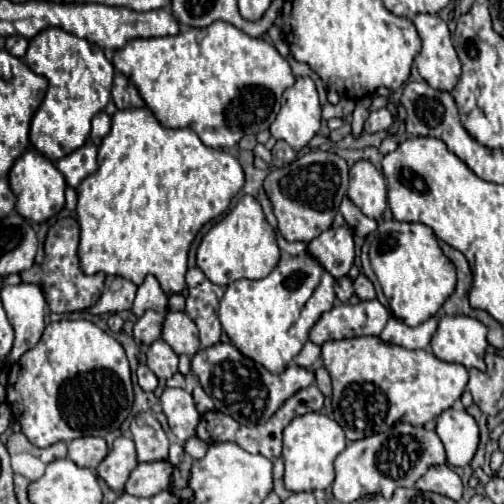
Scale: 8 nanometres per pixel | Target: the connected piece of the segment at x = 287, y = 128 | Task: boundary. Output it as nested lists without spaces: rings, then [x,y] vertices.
[[[310,76],[296,78],[294,86],[284,90],[282,108],[270,126],[276,140],[286,140],[300,152],[320,130],[320,100]]]

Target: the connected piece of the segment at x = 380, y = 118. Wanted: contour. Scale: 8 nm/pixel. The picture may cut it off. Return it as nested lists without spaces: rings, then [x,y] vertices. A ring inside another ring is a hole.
[[[380,108],[376,112],[370,112],[370,118],[366,120],[364,124],[364,130],[374,134],[374,132],[380,132],[380,130],[388,130],[392,126],[392,114],[388,108]]]

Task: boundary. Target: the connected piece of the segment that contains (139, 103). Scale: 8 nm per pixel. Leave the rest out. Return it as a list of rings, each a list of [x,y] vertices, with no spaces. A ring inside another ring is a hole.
[[[116,72],[116,76],[114,76],[112,98],[114,98],[114,104],[116,104],[118,110],[124,110],[124,108],[142,108],[144,106],[144,100],[138,94],[136,86],[122,72]]]

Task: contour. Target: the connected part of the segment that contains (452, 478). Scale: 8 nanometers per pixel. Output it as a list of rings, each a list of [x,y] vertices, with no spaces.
[[[432,466],[418,482],[416,486],[424,492],[436,492],[442,496],[448,496],[456,502],[462,500],[462,480],[450,466]]]

